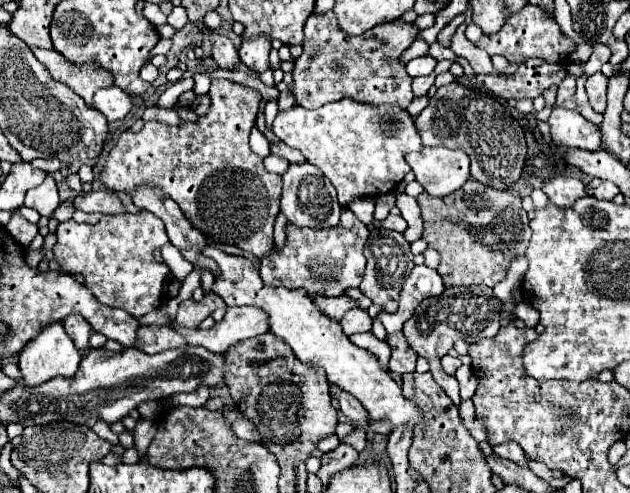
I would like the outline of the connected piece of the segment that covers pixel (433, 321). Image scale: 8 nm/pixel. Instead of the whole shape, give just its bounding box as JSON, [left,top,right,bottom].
[404,285,500,407]

